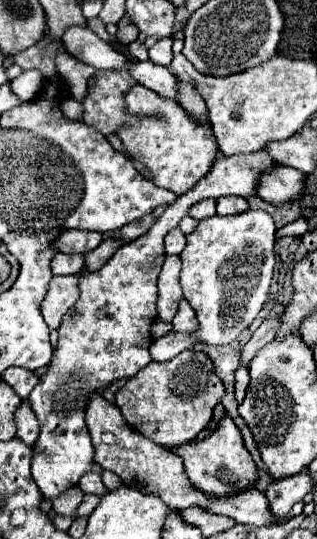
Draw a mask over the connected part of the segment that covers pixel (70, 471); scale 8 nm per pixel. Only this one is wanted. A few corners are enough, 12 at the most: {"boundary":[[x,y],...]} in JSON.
{"boundary":[[266,151],[218,155],[148,233],[82,275],[28,397],[30,471],[56,499],[92,469],[88,395],[152,361],[164,235],[256,193]]}

